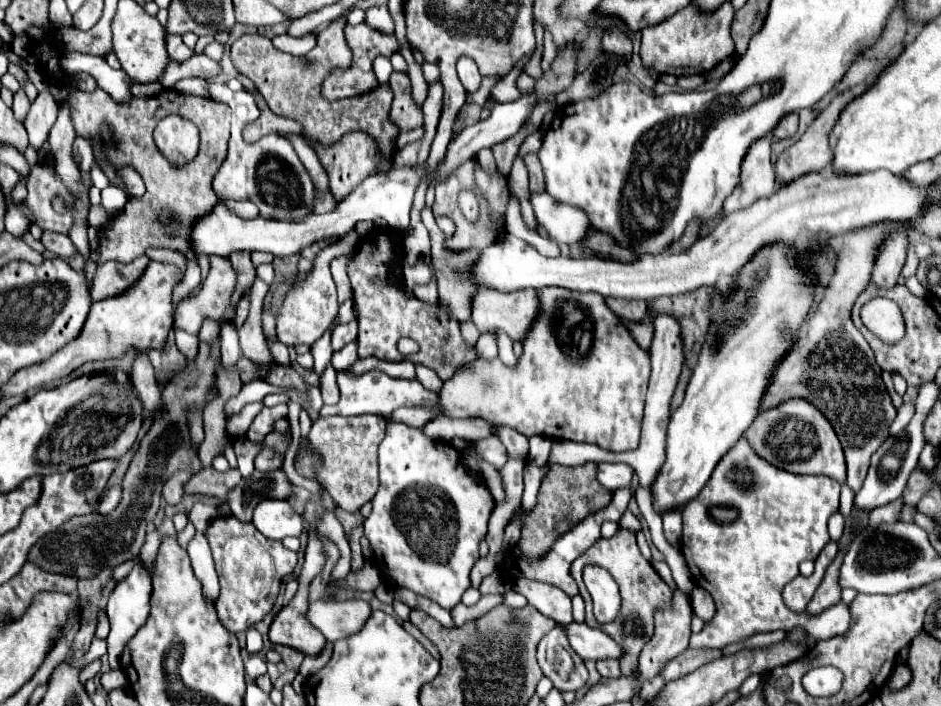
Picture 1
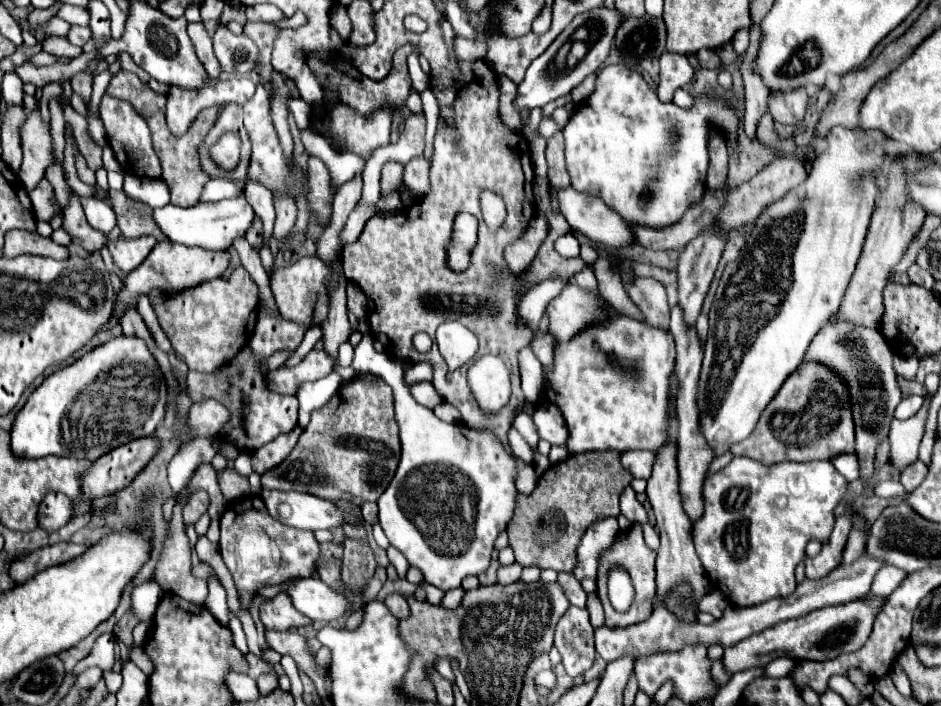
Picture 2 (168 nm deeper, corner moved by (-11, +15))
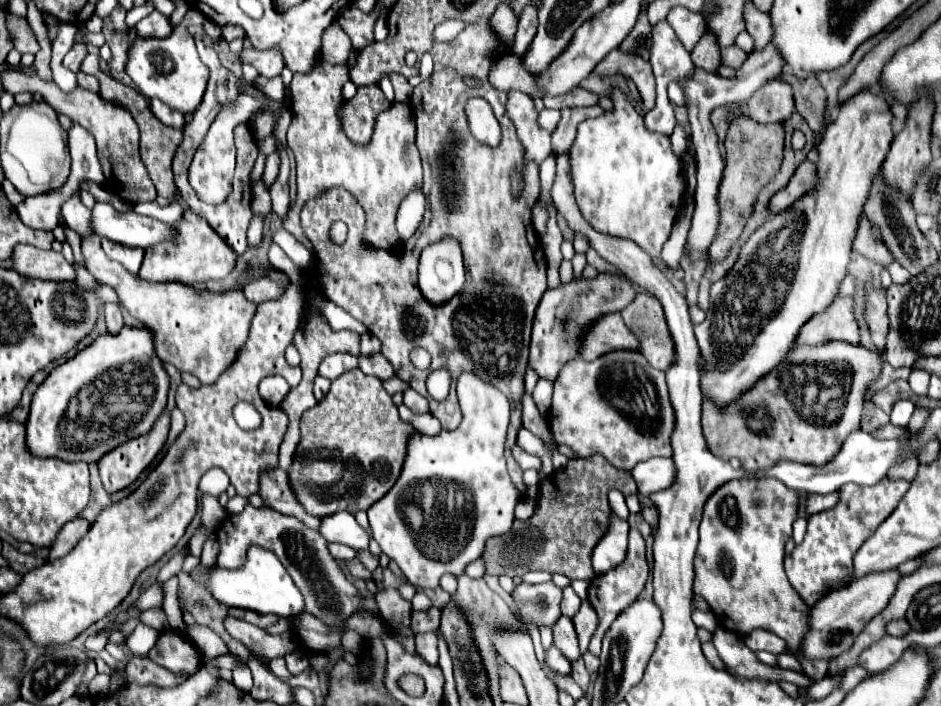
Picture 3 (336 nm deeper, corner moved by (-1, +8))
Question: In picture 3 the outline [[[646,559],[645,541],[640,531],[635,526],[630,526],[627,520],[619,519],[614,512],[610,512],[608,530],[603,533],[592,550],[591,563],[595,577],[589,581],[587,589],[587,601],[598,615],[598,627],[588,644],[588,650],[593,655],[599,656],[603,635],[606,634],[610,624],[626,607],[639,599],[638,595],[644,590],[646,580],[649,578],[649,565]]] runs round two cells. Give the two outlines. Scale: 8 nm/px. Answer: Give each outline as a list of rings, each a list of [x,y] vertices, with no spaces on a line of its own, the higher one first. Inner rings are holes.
[[[610,512],[608,530],[603,533],[592,550],[591,563],[595,574],[613,569],[613,566],[619,565],[625,559],[629,543],[629,528],[627,520],[619,519],[614,512]]]
[[[635,526],[629,528],[629,543],[625,554],[625,559],[619,565],[613,566],[613,569],[606,570],[604,573],[595,574],[595,577],[589,581],[587,589],[587,601],[592,605],[598,615],[598,627],[592,634],[591,641],[588,644],[588,650],[593,655],[599,656],[603,635],[610,627],[614,619],[622,614],[622,611],[638,598],[645,588],[645,583],[649,578],[649,565],[646,561],[645,541],[640,531]]]

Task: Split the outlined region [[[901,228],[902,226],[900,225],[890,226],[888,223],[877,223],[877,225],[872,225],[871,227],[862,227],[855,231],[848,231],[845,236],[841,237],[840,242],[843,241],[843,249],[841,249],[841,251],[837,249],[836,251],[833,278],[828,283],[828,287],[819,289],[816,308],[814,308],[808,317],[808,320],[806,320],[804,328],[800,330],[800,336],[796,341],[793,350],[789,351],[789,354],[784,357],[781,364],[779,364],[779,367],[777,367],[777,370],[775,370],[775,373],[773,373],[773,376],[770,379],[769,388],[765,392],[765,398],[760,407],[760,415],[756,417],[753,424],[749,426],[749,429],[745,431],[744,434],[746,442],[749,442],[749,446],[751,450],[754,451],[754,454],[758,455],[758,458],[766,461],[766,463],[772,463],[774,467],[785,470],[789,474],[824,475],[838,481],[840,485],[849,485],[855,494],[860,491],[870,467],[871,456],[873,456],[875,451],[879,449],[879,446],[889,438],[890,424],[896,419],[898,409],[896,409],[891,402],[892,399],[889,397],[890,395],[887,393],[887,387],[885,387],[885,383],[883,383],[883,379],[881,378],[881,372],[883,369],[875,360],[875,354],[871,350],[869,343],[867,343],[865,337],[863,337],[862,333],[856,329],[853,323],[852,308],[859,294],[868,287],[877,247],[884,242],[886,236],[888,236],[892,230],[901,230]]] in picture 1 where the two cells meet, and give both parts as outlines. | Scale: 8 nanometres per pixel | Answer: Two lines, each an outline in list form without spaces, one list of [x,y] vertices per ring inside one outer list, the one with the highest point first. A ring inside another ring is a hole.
[[[877,223],[871,227],[848,231],[845,236],[841,237],[843,249],[836,251],[833,278],[828,283],[828,287],[819,289],[816,308],[806,320],[804,328],[800,330],[800,336],[793,350],[789,351],[773,373],[760,407],[760,412],[766,411],[794,397],[813,403],[825,415],[841,442],[846,460],[846,485],[849,485],[855,494],[860,491],[867,476],[871,456],[889,438],[890,424],[896,419],[898,409],[891,402],[892,399],[881,378],[883,369],[875,360],[875,354],[869,343],[853,323],[852,308],[859,294],[868,287],[877,247],[884,242],[892,230],[901,230],[901,228],[900,225],[890,226],[888,223]]]
[[[794,397],[760,412],[745,431],[746,442],[758,458],[794,475],[824,475],[846,484],[846,460],[832,425],[825,415],[805,399]]]

